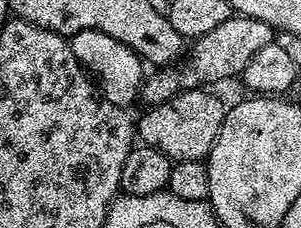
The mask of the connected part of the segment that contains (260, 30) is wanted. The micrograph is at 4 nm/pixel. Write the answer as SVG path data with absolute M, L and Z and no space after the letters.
M233 16L222 20L214 32L206 32L201 38L195 39L196 51L192 54L192 62L185 64L181 70L176 70L175 65L156 68L143 79L143 86L140 89L139 97L144 100L145 107L157 106L168 98L179 94L181 90L194 90L207 87L207 82L220 82L223 78L232 78L243 75L246 64L250 64L250 59L266 48L274 40L274 31L270 24L262 20L245 18L243 16Z

